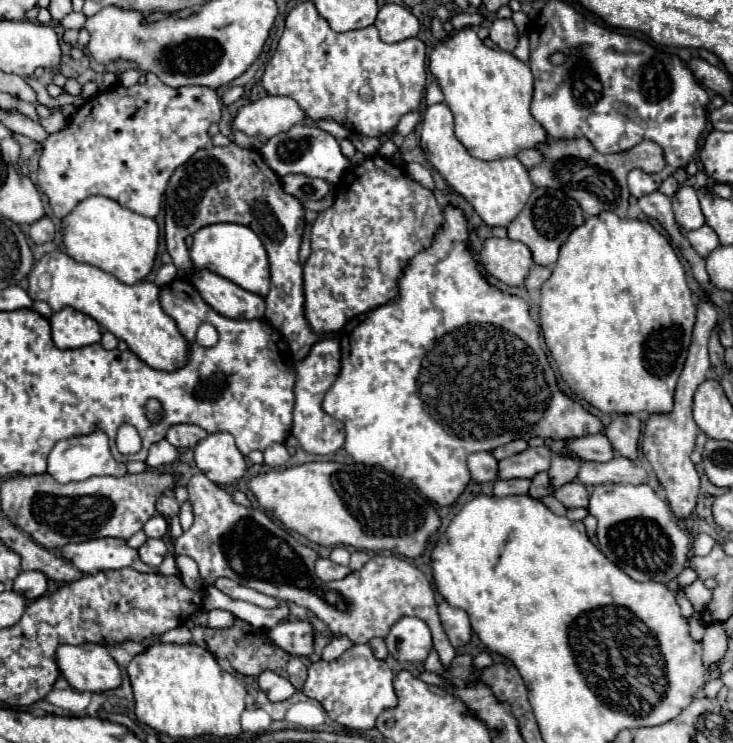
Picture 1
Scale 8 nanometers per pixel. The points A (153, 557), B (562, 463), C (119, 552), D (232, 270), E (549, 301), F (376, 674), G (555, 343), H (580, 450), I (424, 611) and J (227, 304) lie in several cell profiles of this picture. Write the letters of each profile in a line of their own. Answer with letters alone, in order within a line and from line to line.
A
B
C
D
E G
F
H
I
J

